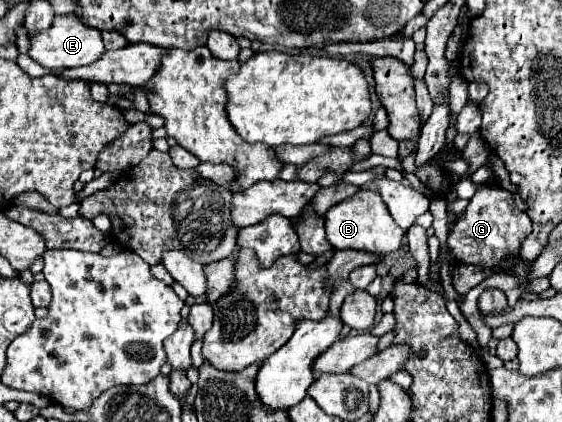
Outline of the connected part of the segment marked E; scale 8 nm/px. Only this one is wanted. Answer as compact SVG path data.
M56 16L54 24L46 32L38 32L38 36L30 38L30 58L36 60L40 66L46 68L76 68L76 66L86 66L96 62L104 52L104 42L102 42L102 32L98 28L86 28L84 24L78 24L74 16Z

